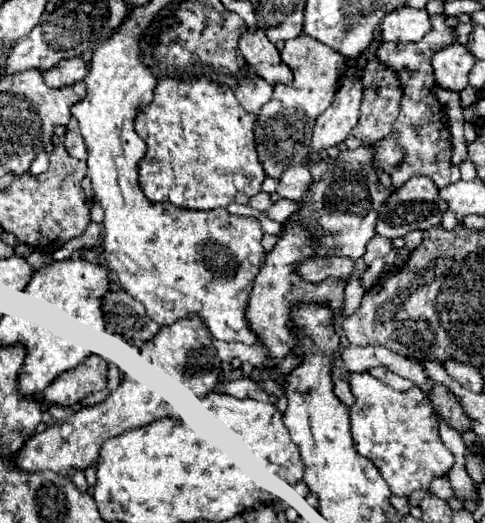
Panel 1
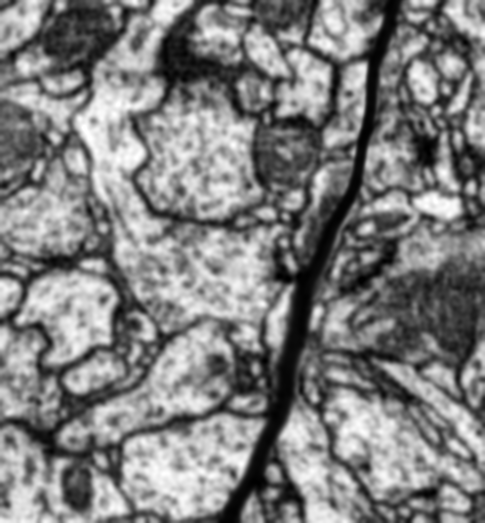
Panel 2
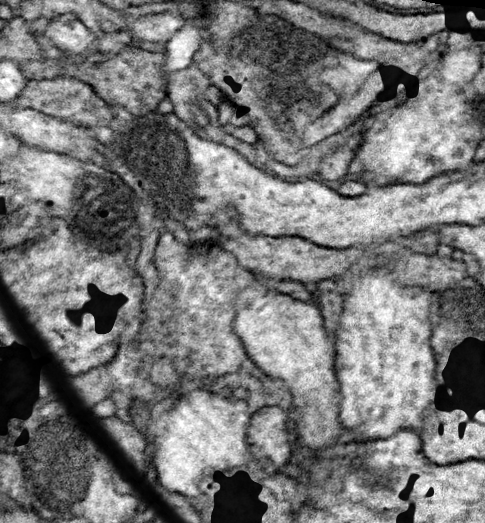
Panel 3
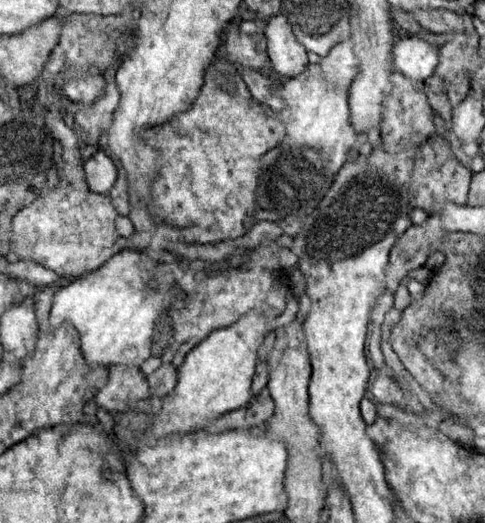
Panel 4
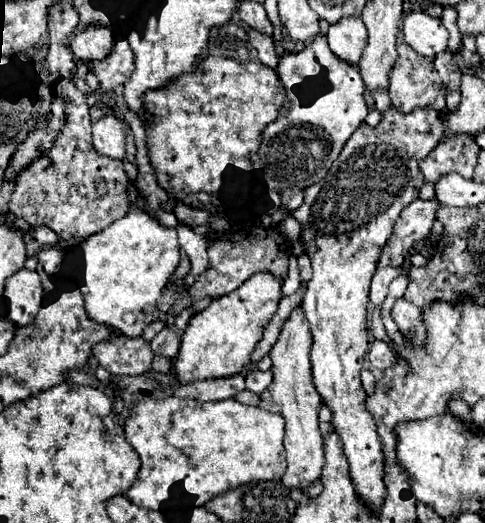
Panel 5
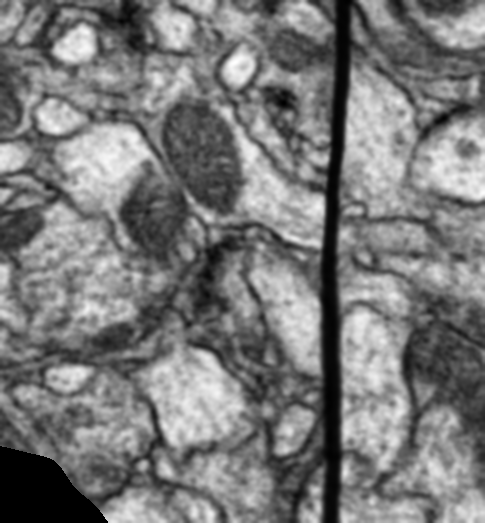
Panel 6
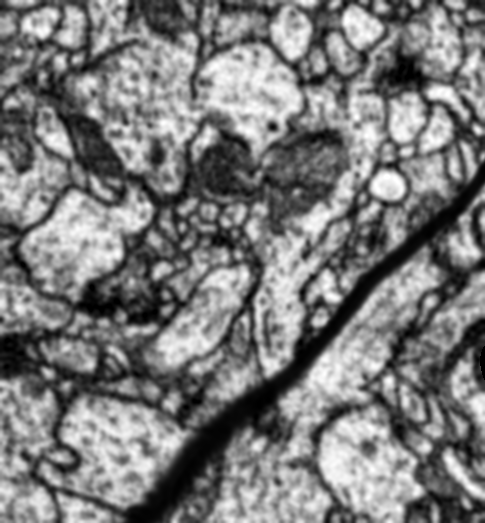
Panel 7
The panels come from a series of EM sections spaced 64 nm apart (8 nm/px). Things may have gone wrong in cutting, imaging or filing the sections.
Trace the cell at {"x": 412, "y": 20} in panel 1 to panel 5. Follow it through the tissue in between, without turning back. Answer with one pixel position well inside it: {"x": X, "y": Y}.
{"x": 427, "y": 35}

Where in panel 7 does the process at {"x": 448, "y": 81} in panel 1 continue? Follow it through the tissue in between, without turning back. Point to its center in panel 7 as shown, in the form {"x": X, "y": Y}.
{"x": 407, "y": 114}

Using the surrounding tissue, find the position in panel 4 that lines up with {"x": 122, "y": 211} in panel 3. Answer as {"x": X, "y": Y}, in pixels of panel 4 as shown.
{"x": 303, "y": 191}

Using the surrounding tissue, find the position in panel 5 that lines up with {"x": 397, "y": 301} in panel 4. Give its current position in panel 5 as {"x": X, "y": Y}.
{"x": 401, "y": 273}

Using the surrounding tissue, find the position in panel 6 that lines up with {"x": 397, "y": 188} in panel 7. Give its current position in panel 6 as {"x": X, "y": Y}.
{"x": 244, "y": 63}

